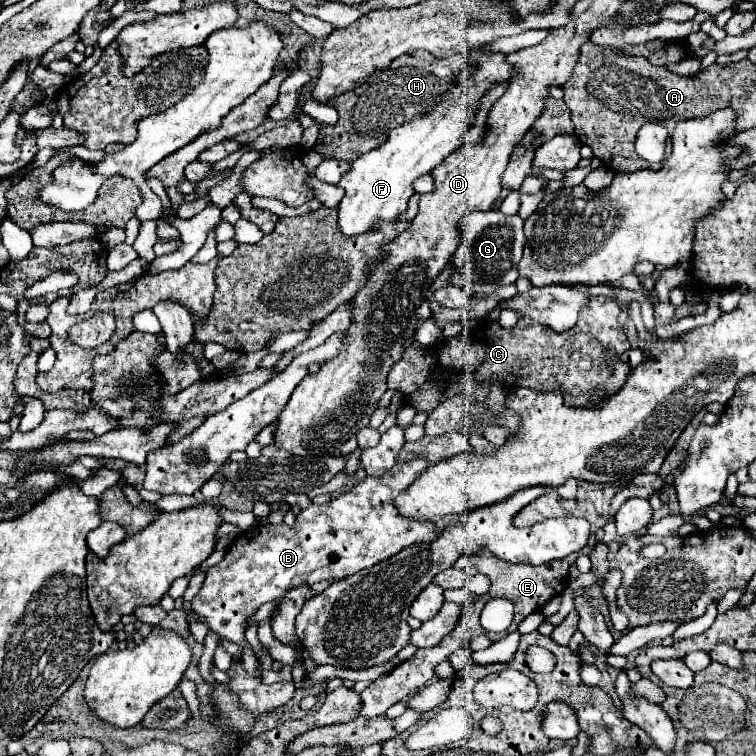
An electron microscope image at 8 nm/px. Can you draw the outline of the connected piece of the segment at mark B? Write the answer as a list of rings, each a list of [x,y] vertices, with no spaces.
[[[426,461],[396,463],[392,471],[382,477],[368,477],[354,485],[348,493],[324,503],[310,505],[296,515],[294,527],[284,523],[266,523],[254,527],[254,535],[242,533],[236,545],[224,555],[224,559],[210,567],[206,581],[192,599],[192,609],[196,617],[208,625],[222,639],[230,639],[244,647],[244,663],[248,671],[256,669],[256,659],[250,651],[244,631],[248,619],[258,611],[262,603],[282,599],[290,589],[302,583],[316,583],[324,579],[342,579],[354,575],[360,569],[372,567],[408,545],[432,541],[436,537],[434,525],[430,521],[408,521],[396,513],[394,499],[404,491],[414,477],[418,477],[428,467]]]

